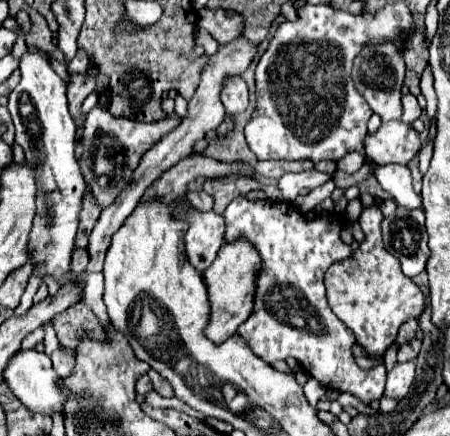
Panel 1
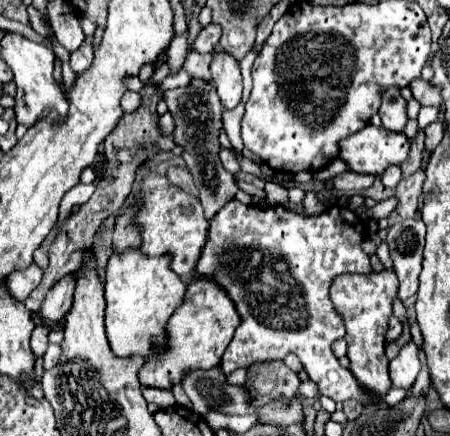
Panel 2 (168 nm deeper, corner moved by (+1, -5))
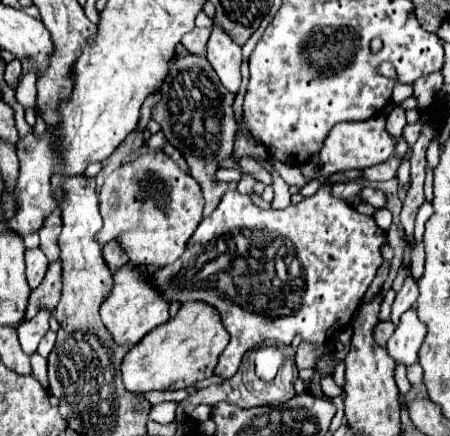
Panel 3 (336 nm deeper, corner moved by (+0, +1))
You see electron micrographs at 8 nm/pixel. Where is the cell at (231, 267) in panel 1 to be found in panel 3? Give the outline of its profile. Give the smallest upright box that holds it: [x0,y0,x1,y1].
[122,302,230,392]

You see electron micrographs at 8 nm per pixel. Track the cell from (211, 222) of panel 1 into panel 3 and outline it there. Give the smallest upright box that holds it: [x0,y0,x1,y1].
[98,150,202,270]

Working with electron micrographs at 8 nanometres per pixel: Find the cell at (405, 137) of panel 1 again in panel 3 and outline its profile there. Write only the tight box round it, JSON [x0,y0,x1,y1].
[300,114,396,180]

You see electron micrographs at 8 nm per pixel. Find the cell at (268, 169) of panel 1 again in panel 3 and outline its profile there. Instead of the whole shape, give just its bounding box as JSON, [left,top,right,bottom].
[102,242,128,270]

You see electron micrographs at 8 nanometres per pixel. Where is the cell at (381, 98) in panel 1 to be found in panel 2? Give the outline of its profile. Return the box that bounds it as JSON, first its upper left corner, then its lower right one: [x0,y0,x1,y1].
[379,88,407,132]

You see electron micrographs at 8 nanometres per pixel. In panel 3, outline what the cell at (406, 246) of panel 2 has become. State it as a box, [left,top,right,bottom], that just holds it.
[392,264,420,324]

